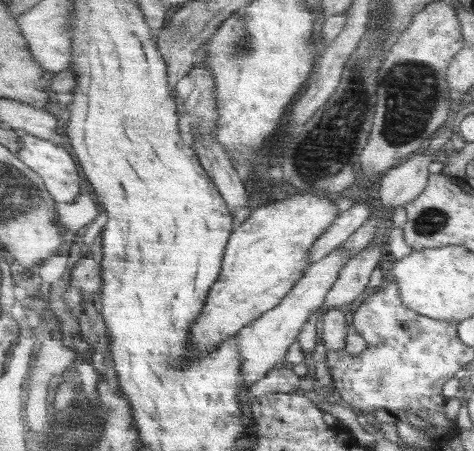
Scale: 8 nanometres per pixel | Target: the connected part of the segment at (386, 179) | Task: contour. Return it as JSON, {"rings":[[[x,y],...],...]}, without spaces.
{"rings":[[[443,153],[426,155],[412,155],[407,161],[392,167],[388,170],[382,180],[380,180],[380,202],[386,208],[389,208],[390,213],[394,212],[396,207],[414,200],[424,190],[427,185],[428,178],[431,175],[428,171],[428,166],[431,162],[436,162],[443,159]]]}

